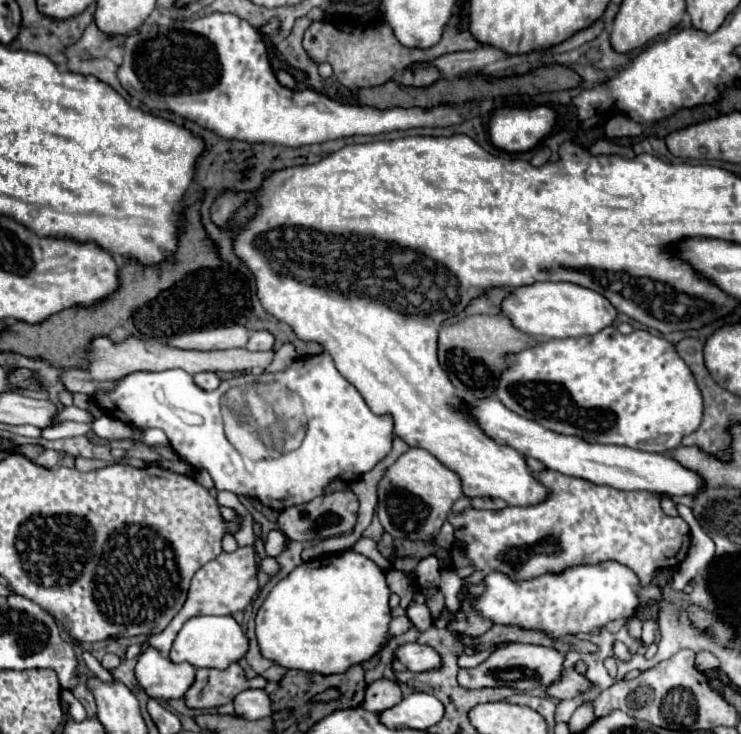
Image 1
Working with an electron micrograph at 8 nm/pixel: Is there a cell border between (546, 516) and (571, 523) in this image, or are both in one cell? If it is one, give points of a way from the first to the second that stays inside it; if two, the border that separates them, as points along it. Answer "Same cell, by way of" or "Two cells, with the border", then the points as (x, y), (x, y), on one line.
Same cell, by way of (566, 511)

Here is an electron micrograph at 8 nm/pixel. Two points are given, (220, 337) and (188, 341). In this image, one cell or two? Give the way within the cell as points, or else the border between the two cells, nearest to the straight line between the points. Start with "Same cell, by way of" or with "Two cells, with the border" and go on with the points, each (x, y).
Same cell, by way of (204, 339)

